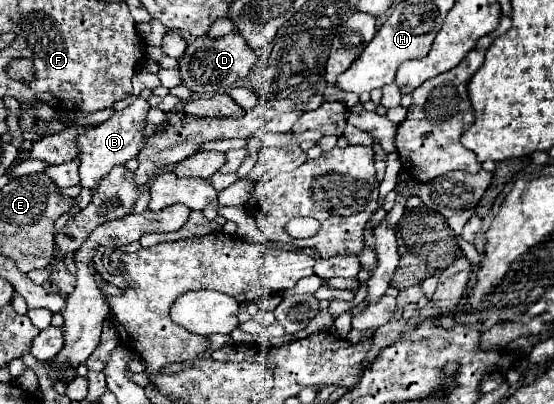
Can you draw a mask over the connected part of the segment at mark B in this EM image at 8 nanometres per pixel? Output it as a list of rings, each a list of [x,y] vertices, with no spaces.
[[[137,96],[137,100],[133,100],[131,106],[127,106],[121,112],[115,112],[107,122],[99,124],[97,128],[89,128],[89,130],[85,130],[85,134],[79,136],[79,140],[77,140],[77,144],[81,148],[81,154],[79,154],[81,182],[79,184],[83,188],[95,190],[99,186],[99,178],[107,176],[107,172],[113,166],[125,164],[127,160],[131,160],[131,158],[135,158],[139,154],[139,142],[141,142],[141,136],[143,136],[147,112],[149,112],[147,100]]]

